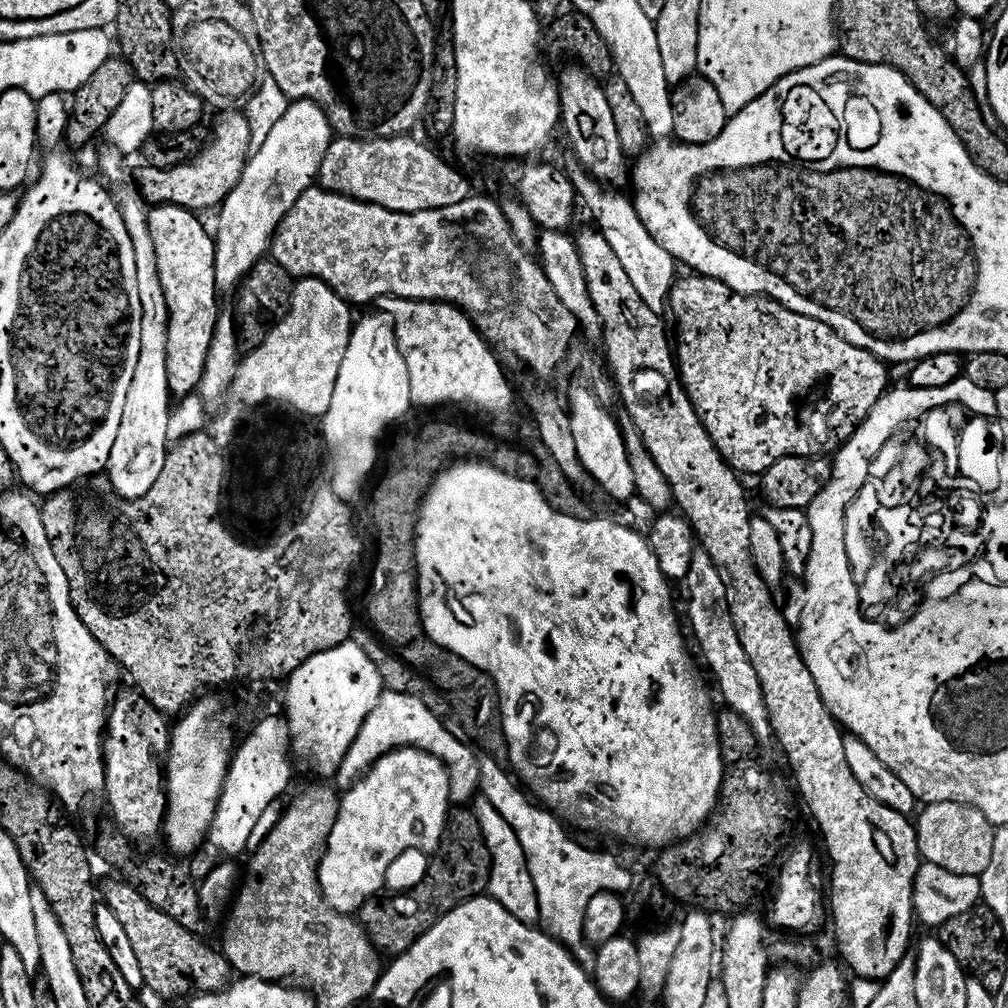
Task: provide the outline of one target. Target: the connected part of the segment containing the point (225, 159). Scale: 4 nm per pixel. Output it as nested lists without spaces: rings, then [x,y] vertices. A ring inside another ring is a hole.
[[[228,112],[219,124],[212,144],[208,143],[201,153],[192,161],[170,170],[140,167],[136,174],[138,191],[146,204],[159,206],[162,204],[178,205],[188,211],[203,212],[210,208],[217,209],[223,205],[226,197],[241,180],[244,168],[250,158],[250,126],[245,113]]]

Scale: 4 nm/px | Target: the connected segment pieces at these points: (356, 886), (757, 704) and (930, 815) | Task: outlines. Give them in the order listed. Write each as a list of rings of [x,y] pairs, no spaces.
[[[401,748],[381,757],[343,793],[340,801],[340,813],[328,839],[324,861],[320,863],[320,889],[324,891],[328,905],[339,912],[359,913],[361,906],[379,893],[376,891],[384,888],[384,868],[392,864],[392,856],[396,856],[396,852],[404,852],[404,848],[414,846],[427,854],[435,853],[444,841],[451,800],[451,778],[440,758],[416,748]]]
[[[697,550],[692,559],[690,574],[686,581],[688,587],[688,620],[692,623],[692,632],[696,635],[696,644],[704,655],[710,671],[716,675],[716,684],[724,695],[724,700],[752,727],[755,739],[773,739],[772,723],[766,710],[766,702],[762,698],[762,686],[758,682],[758,674],[746,658],[746,650],[742,650],[742,642],[738,638],[738,630],[732,621],[726,598],[726,586],[722,582],[722,574],[714,566],[710,554]]]
[[[958,802],[929,804],[923,810],[920,820],[915,821],[921,857],[934,866],[942,866],[942,870],[950,870],[950,874],[983,877],[990,858],[994,858],[996,837],[996,828],[986,814]]]

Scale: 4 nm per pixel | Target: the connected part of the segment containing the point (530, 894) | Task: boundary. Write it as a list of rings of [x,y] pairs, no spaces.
[[[483,798],[477,800],[474,811],[482,826],[486,846],[492,855],[492,877],[488,883],[488,892],[510,914],[514,914],[514,918],[518,918],[523,924],[535,925],[540,918],[538,894],[534,890],[534,882],[530,878],[522,842],[518,842],[518,834],[514,834],[510,822],[506,822],[506,818],[502,818],[502,814],[498,814],[498,810],[494,810],[494,806],[490,806],[488,800]]]

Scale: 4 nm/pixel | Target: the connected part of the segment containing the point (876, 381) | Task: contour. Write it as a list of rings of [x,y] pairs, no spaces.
[[[692,274],[689,277],[675,285],[670,299],[670,312],[676,315],[674,336],[678,341],[674,355],[680,383],[720,457],[737,473],[763,474],[782,458],[824,458],[838,453],[889,391],[889,365],[846,342],[830,326],[806,318],[776,300],[743,296],[709,276]]]

